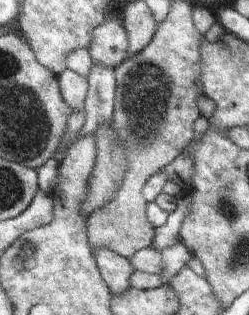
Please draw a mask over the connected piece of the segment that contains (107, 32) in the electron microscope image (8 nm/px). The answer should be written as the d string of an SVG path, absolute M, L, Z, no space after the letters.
M111 17L93 31L89 54L95 65L113 69L119 66L128 54L128 36L123 24Z

